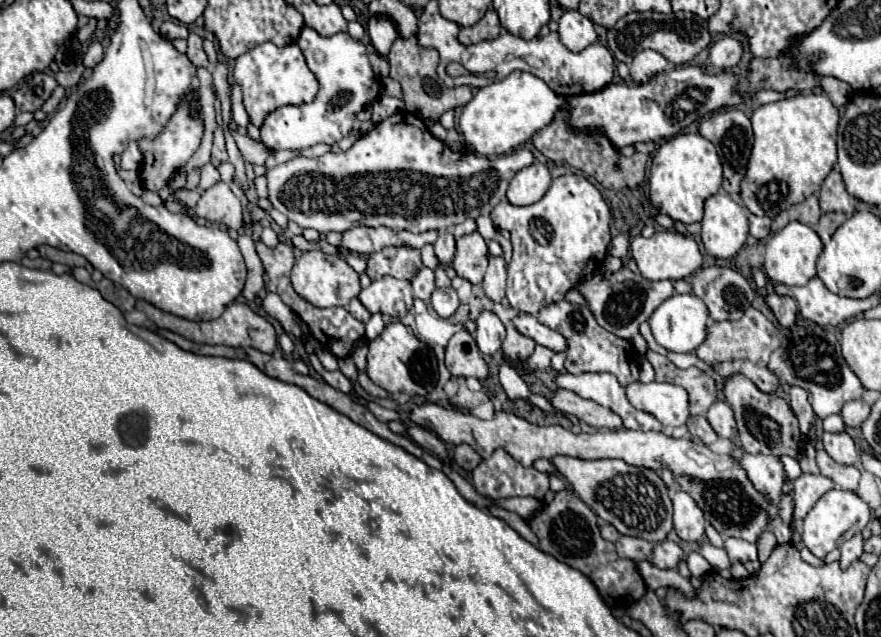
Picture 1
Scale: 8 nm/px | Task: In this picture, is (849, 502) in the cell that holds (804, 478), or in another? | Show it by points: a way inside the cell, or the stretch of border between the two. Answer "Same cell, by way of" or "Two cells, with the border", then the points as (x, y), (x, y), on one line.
Two cells, with the border (800, 524), (807, 516), (807, 513), (813, 508), (813, 505), (827, 491), (835, 487)

